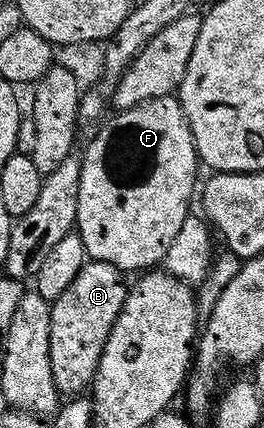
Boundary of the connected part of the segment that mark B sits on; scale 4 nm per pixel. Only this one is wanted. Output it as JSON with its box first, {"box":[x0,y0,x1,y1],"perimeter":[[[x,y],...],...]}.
{"box":[51,262,130,397],"perimeter":[[[86,262],[84,269],[75,277],[71,289],[63,293],[56,303],[52,304],[51,313],[51,369],[55,373],[55,385],[57,391],[63,397],[81,397],[92,388],[97,370],[103,357],[103,349],[107,349],[107,341],[123,313],[125,299],[128,297],[130,288],[125,287],[126,276],[115,265]]]}

